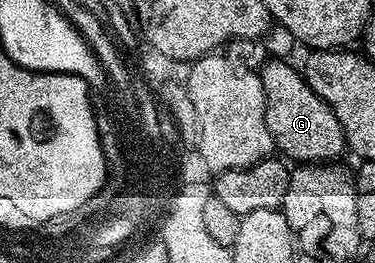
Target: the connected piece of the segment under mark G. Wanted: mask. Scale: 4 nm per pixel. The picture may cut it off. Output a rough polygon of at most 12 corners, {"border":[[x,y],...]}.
{"border":[[292,62],[259,67],[274,148],[301,165],[340,160],[335,113]]}

